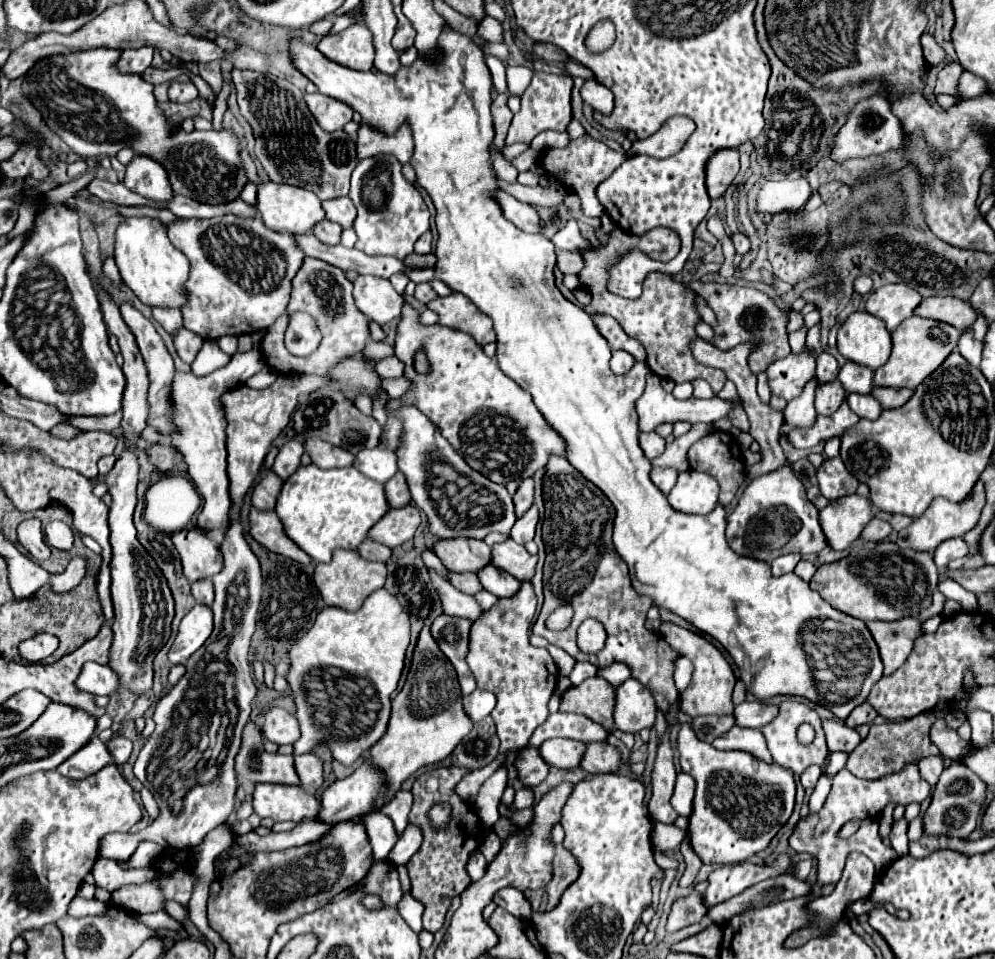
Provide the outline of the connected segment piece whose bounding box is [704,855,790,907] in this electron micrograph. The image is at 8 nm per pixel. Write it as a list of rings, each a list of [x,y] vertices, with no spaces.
[[[778,855],[776,865],[754,865],[754,863],[742,861],[742,863],[718,867],[708,877],[710,885],[708,885],[708,891],[704,893],[704,903],[708,907],[722,903],[762,879],[788,873],[788,869],[790,869],[788,855]]]

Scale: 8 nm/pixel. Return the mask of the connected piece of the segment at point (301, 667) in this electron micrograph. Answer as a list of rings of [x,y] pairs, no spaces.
[[[378,589],[358,611],[346,611],[338,607],[324,607],[314,625],[292,643],[288,649],[290,671],[286,675],[292,699],[296,705],[296,719],[300,723],[302,737],[294,743],[294,755],[310,753],[320,745],[330,747],[332,757],[342,765],[352,765],[358,757],[366,753],[386,731],[390,717],[390,697],[398,685],[406,647],[410,643],[410,621],[408,615],[398,605],[388,591]]]

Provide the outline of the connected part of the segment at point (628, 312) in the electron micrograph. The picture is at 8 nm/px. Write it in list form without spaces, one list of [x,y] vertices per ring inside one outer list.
[[[614,227],[614,231],[610,233],[610,241],[606,245],[600,245],[596,251],[584,253],[586,267],[580,273],[580,281],[588,287],[592,295],[592,301],[590,305],[584,307],[584,311],[612,315],[630,337],[638,339],[644,345],[648,353],[646,363],[650,371],[656,373],[658,377],[668,377],[676,383],[684,383],[684,381],[692,381],[700,377],[710,383],[714,393],[718,393],[726,381],[726,375],[720,369],[712,369],[712,367],[696,363],[688,349],[690,339],[696,337],[694,325],[700,321],[700,317],[694,311],[694,293],[690,289],[686,289],[682,283],[672,281],[670,275],[660,271],[652,271],[650,275],[646,275],[642,285],[644,289],[638,299],[614,297],[610,295],[606,287],[606,279],[610,277],[608,271],[616,261],[620,261],[628,251],[634,251],[634,247],[652,247],[652,245],[662,245],[662,257],[674,257],[676,249],[680,249],[680,239],[670,229],[652,229],[648,231],[648,235],[638,237],[638,235],[630,235],[622,231],[620,227]]]

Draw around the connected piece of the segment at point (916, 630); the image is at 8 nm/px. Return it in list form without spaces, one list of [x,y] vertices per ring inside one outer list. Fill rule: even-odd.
[[[936,591],[932,607],[926,609],[924,613],[920,613],[918,619],[908,617],[908,619],[898,619],[898,621],[868,621],[866,623],[872,637],[876,639],[878,647],[880,647],[880,657],[882,657],[886,675],[894,673],[906,661],[916,639],[924,633],[922,623],[926,619],[930,619],[932,615],[942,613],[944,601],[946,601],[946,597],[940,591]]]

